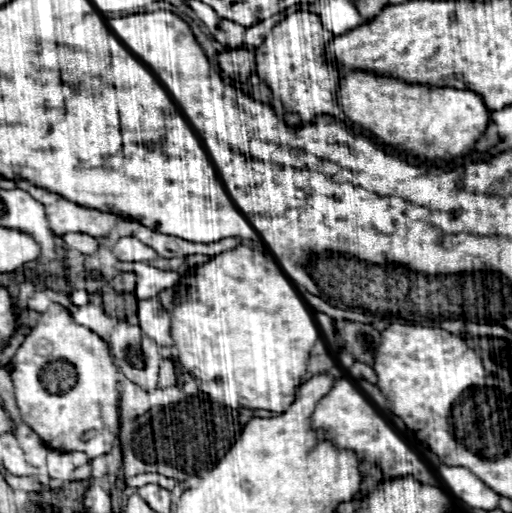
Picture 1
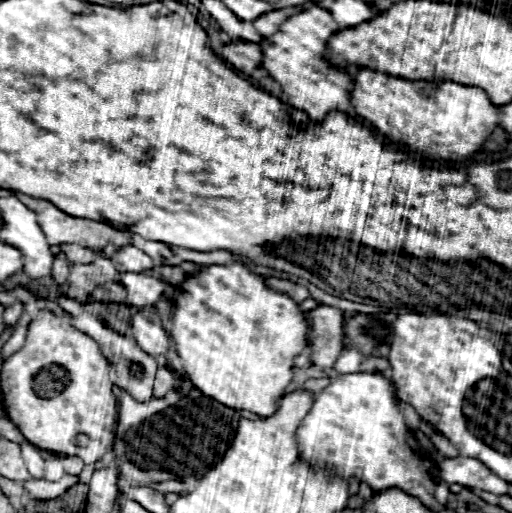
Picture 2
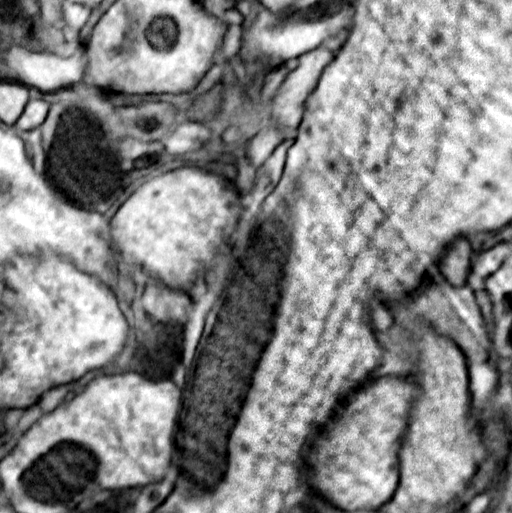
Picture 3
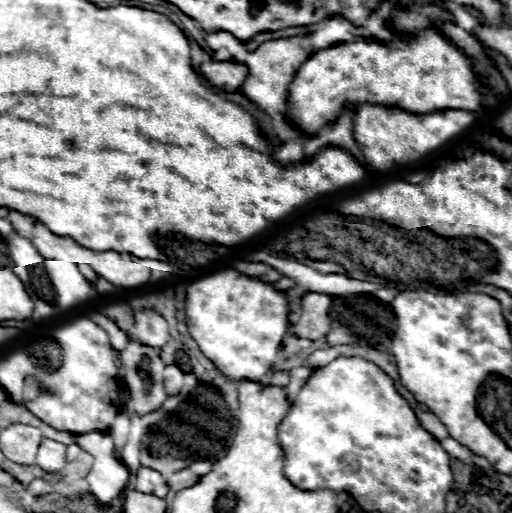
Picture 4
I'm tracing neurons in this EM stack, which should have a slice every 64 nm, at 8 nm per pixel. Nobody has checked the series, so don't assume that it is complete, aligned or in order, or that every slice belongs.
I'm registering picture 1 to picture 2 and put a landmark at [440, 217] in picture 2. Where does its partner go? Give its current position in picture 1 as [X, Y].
[430, 225]

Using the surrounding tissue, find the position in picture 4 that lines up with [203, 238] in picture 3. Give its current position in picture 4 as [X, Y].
[248, 287]

